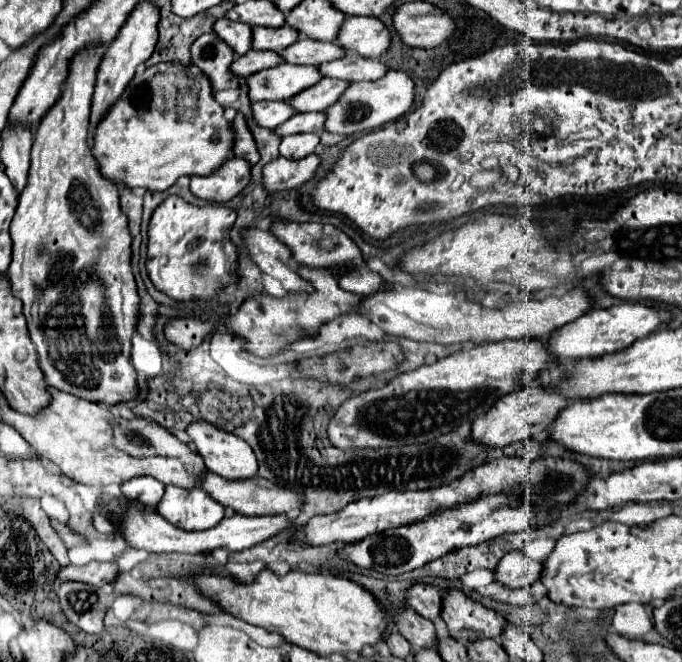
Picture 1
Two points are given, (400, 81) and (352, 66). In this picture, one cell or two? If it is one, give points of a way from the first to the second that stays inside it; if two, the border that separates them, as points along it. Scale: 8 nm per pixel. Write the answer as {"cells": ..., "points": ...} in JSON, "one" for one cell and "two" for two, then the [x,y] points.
{"cells":"two","points":[[351,83],[379,80],[380,78],[383,78],[391,69]]}

